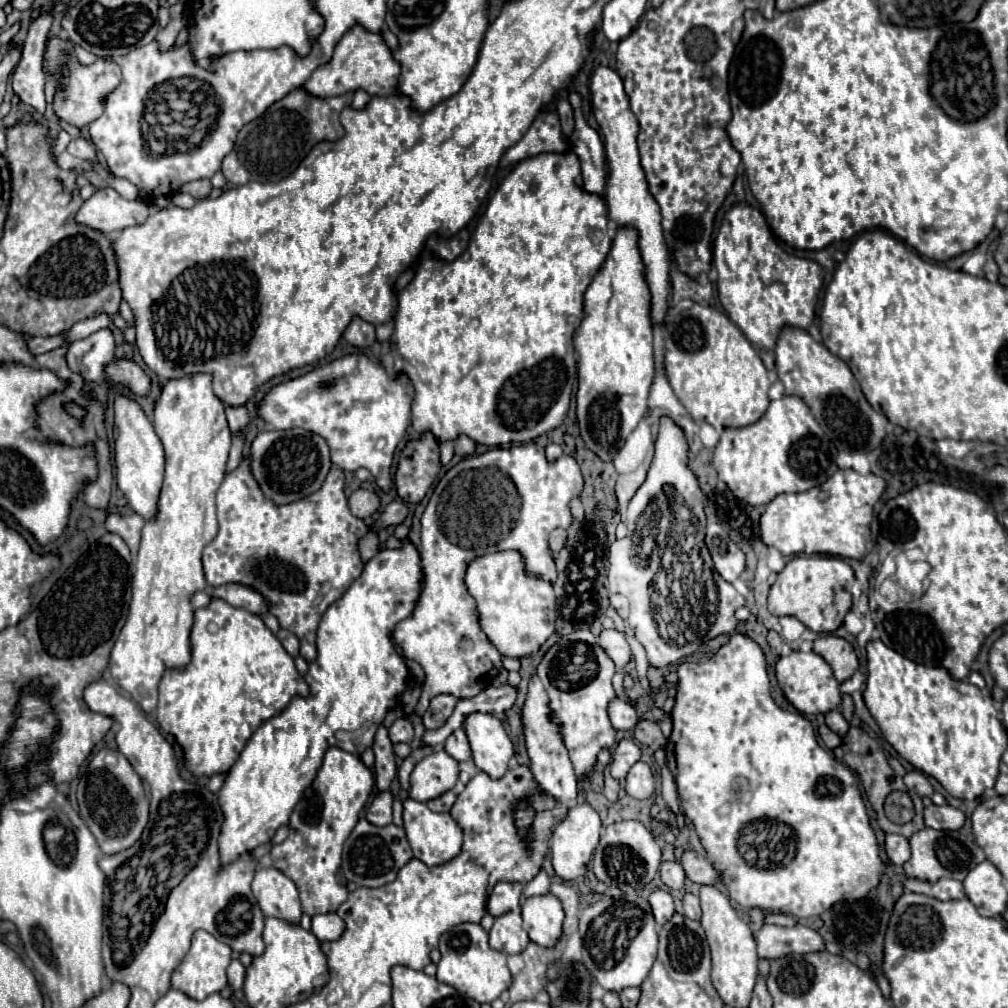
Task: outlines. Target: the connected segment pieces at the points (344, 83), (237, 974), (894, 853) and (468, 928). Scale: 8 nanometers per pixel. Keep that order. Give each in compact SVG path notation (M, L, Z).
M353 28L341 38L337 44L337 52L333 60L325 64L325 68L317 68L313 76L305 82L305 92L317 98L333 98L355 90L365 90L371 96L393 96L397 90L399 64L393 60L391 50L385 46L381 34L361 32L361 28Z
M233 960L227 968L227 978L235 990L241 990L245 984L245 966L239 960Z
M889 834L885 840L885 852L893 864L903 866L911 856L909 840L905 836L899 836L899 834Z
M481 924L453 926L439 938L439 952L441 960L437 964L437 980L457 988L465 996L473 996L479 1004L493 1002L511 984L507 954L489 946L489 934L481 928Z

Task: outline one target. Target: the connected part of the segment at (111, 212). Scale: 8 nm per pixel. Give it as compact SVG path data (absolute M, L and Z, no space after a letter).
M113 188L97 190L79 208L75 222L103 234L121 232L123 228L143 224L149 216L149 208L141 200L125 200Z

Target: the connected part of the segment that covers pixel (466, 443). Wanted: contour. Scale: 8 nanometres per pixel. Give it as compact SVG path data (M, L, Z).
M459 436L455 442L455 454L457 456L473 456L475 454L475 442L469 440L467 436Z

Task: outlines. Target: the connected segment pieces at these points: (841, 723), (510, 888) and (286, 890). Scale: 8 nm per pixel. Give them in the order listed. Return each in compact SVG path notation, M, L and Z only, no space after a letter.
M831 710L827 716L825 716L825 722L827 722L827 726L835 732L835 734L839 734L841 738L847 734L847 730L849 730L849 724L845 722L845 718L837 712L837 710Z
M499 882L489 894L487 912L491 916L501 916L505 912L519 912L521 910L521 882Z
M259 868L255 872L251 890L265 916L281 916L289 922L299 922L301 902L299 890L291 878L287 878L277 868Z

